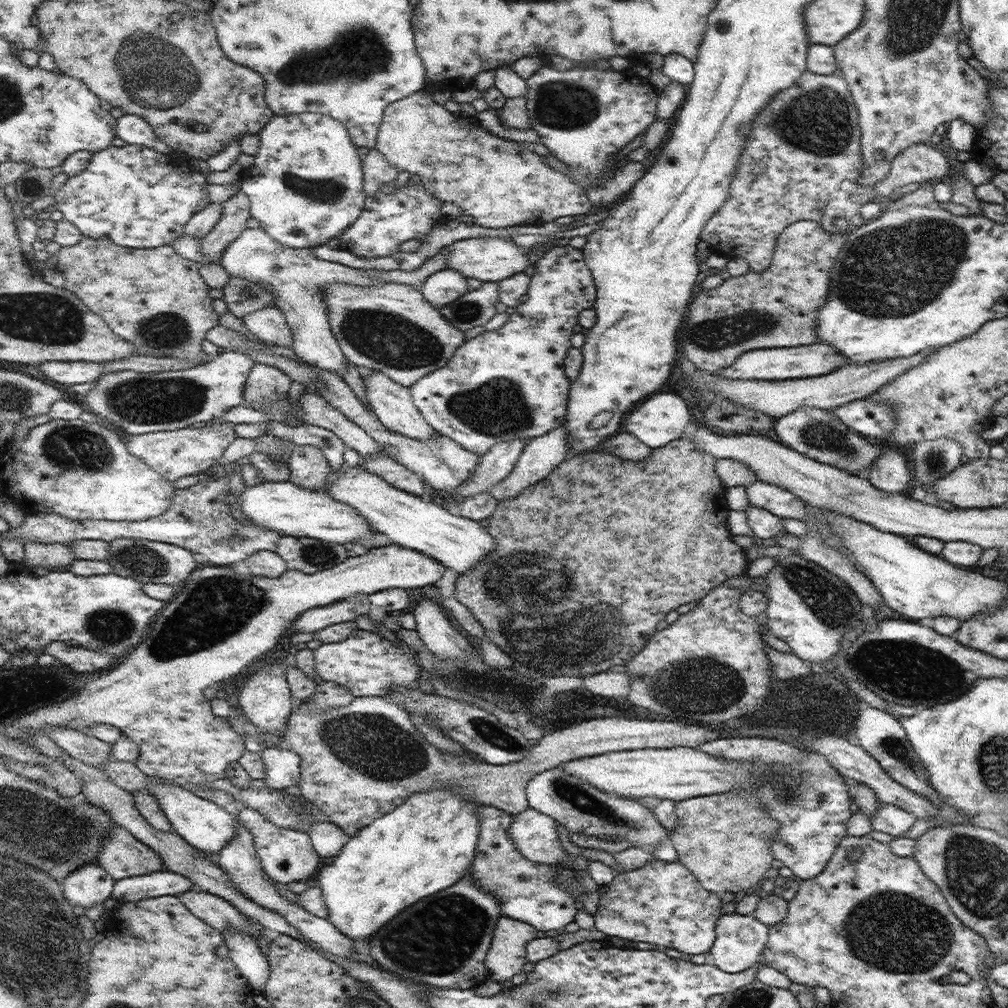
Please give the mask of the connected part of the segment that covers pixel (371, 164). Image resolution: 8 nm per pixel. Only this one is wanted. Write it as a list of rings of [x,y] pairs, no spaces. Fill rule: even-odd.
[[[377,148],[369,150],[363,160],[363,196],[373,196],[379,192],[383,184],[395,180],[397,180],[395,166],[389,164]]]

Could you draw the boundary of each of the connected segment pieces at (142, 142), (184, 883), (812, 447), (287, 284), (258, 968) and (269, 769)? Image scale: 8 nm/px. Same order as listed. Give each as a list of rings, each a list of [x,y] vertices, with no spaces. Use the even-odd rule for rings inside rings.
[[[125,114],[123,118],[119,118],[119,128],[117,134],[123,142],[127,144],[137,144],[137,146],[147,146],[147,148],[155,148],[159,152],[169,152],[167,146],[163,146],[157,138],[157,134],[153,132],[153,124],[143,118],[143,116],[135,116],[135,114]]]
[[[159,870],[145,876],[129,876],[125,880],[117,880],[113,898],[119,902],[139,902],[147,898],[159,898],[159,896],[181,896],[191,886],[189,878],[171,872],[171,870]]]
[[[803,406],[791,414],[777,418],[773,430],[779,436],[781,444],[793,452],[799,452],[799,456],[807,456],[809,460],[829,464],[829,466],[845,470],[853,476],[865,476],[867,470],[871,468],[871,464],[875,462],[875,458],[879,458],[883,454],[883,448],[879,444],[875,444],[873,440],[847,428],[831,412],[813,408],[813,406]]]
[[[245,228],[221,254],[221,260],[217,262],[221,268],[227,270],[229,276],[237,276],[249,282],[261,284],[267,292],[275,296],[275,308],[281,312],[281,316],[287,322],[287,328],[293,334],[293,352],[309,366],[323,368],[327,372],[335,372],[343,376],[347,358],[343,356],[327,320],[327,304],[325,304],[325,294],[323,288],[327,284],[353,284],[353,286],[377,286],[383,282],[399,282],[407,284],[413,288],[421,288],[423,282],[435,274],[447,268],[447,256],[449,256],[449,246],[441,248],[439,254],[433,258],[425,260],[419,270],[413,272],[403,272],[403,270],[359,270],[351,268],[339,262],[327,262],[315,258],[313,250],[309,248],[285,248],[281,244],[275,244],[263,228]]]
[[[229,928],[223,932],[223,942],[229,948],[229,956],[237,966],[239,974],[247,980],[249,988],[259,1000],[265,990],[265,984],[269,982],[269,960],[261,954],[257,940],[253,936],[245,936]]]
[[[265,748],[259,756],[265,764],[265,788],[285,790],[289,786],[299,788],[299,784],[305,784],[301,780],[301,758],[297,752],[283,748]]]

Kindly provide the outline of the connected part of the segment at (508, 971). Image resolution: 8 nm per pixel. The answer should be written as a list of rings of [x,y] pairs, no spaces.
[[[499,916],[491,948],[485,956],[485,968],[489,970],[489,980],[509,982],[511,976],[521,974],[521,966],[527,964],[527,944],[537,938],[537,930],[531,924],[513,920],[509,916]]]

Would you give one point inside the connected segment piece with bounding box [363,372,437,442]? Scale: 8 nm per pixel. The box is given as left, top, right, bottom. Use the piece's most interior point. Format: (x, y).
(392, 403)

